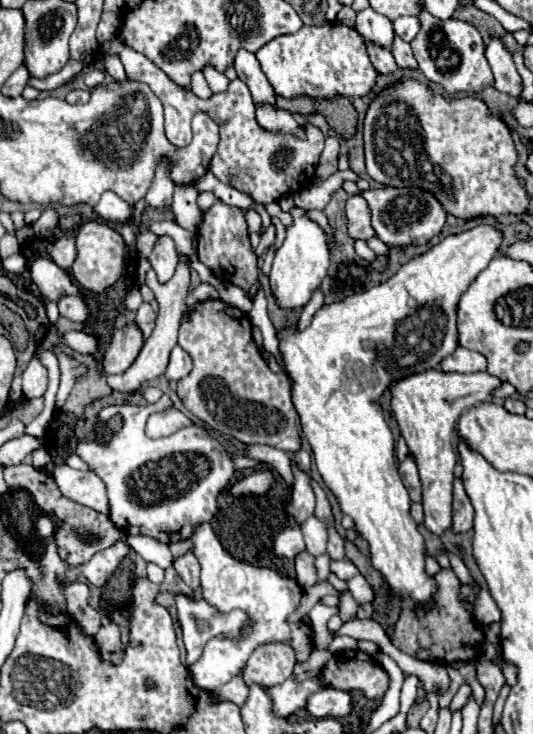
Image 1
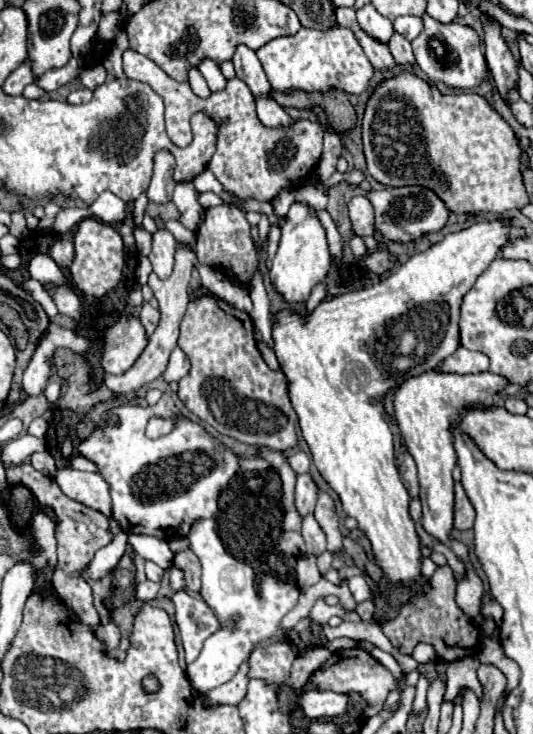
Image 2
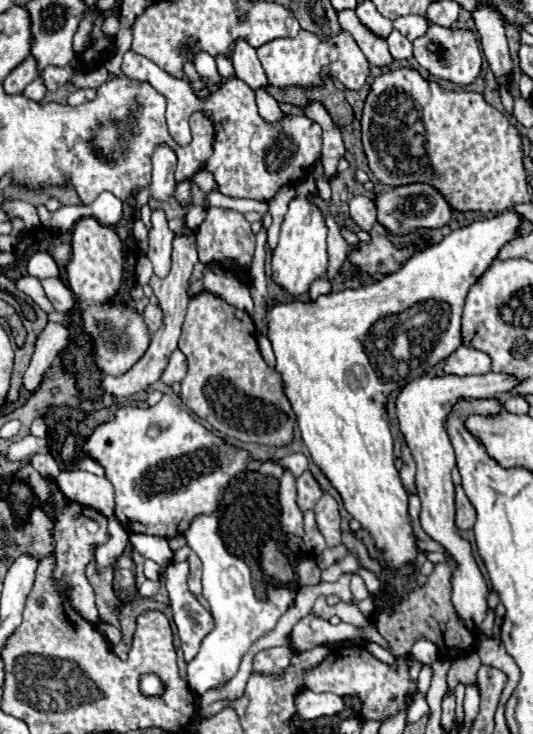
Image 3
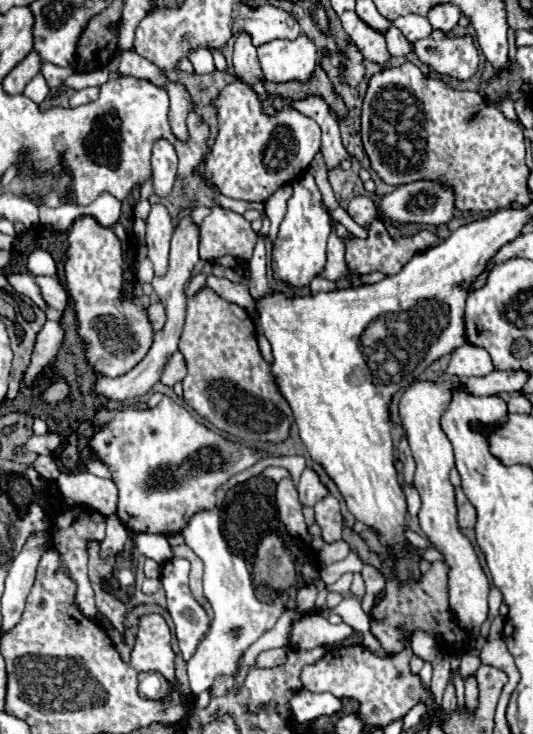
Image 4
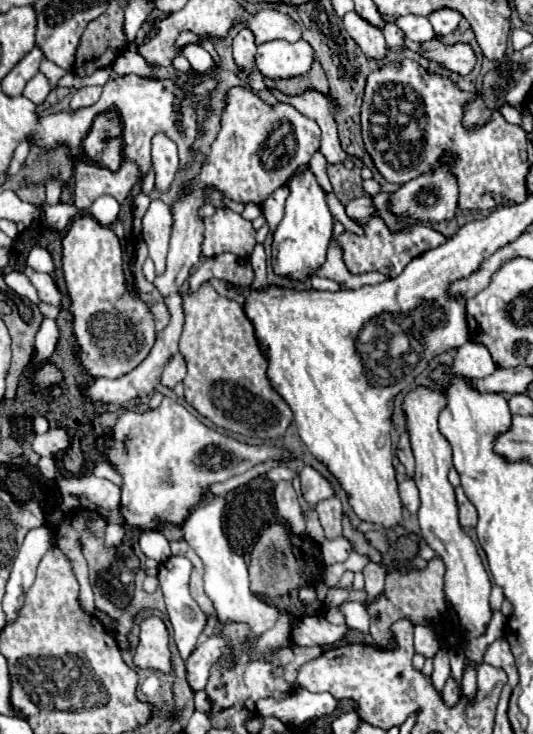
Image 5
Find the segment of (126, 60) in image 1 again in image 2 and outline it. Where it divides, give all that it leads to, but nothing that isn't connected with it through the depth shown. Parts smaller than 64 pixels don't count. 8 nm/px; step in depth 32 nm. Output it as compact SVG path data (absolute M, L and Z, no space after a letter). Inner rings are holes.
M134 50L124 52L124 74L132 80L148 82L152 86L152 90L164 98L166 106L214 106L214 122L218 124L218 142L216 142L216 152L214 152L212 160L208 162L208 170L214 172L214 176L218 178L218 182L222 184L222 188L228 194L234 194L238 198L254 198L260 202L270 202L282 188L298 186L300 182L306 182L312 176L312 168L320 160L322 134L324 134L320 124L310 122L310 120L294 120L290 126L276 126L276 128L264 126L256 114L254 98L250 94L248 94L248 98L244 98L246 86L238 78L228 80L226 88L220 92L214 92L208 100L198 98L190 88L184 88L184 86L172 88L172 92L168 92L168 88L166 88L166 94L164 94L164 78L168 78L168 74L164 70L160 70L152 60L148 60L146 56L142 56ZM232 110L246 110L246 120L242 120L240 112L232 112Z

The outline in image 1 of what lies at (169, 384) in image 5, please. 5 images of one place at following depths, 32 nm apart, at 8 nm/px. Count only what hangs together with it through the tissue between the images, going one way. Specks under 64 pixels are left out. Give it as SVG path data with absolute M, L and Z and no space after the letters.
M176 346L170 354L170 364L168 364L168 370L166 370L166 380L180 380L184 378L188 372L192 370L192 360L190 356L180 348Z

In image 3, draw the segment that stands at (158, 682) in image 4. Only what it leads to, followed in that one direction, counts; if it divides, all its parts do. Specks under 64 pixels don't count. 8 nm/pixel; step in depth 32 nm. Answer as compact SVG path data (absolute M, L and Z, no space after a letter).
M148 674L140 680L140 692L144 696L160 696L164 692L164 686L162 686L162 680L156 676L156 674Z

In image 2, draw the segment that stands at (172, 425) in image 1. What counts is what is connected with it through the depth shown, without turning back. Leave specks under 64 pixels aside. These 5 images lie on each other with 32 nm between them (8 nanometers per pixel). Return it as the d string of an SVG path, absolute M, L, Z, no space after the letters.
M152 418L152 420L150 420L150 424L148 424L148 428L146 428L146 434L148 434L150 438L158 438L158 436L162 436L162 434L170 432L170 428L172 428L172 422L170 422L170 420Z

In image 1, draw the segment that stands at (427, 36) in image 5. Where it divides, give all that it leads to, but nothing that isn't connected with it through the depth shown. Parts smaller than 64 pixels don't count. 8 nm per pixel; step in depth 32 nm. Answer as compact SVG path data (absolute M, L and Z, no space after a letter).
M400 16L394 20L394 32L404 38L406 42L412 42L414 36L420 32L420 20L418 16Z

